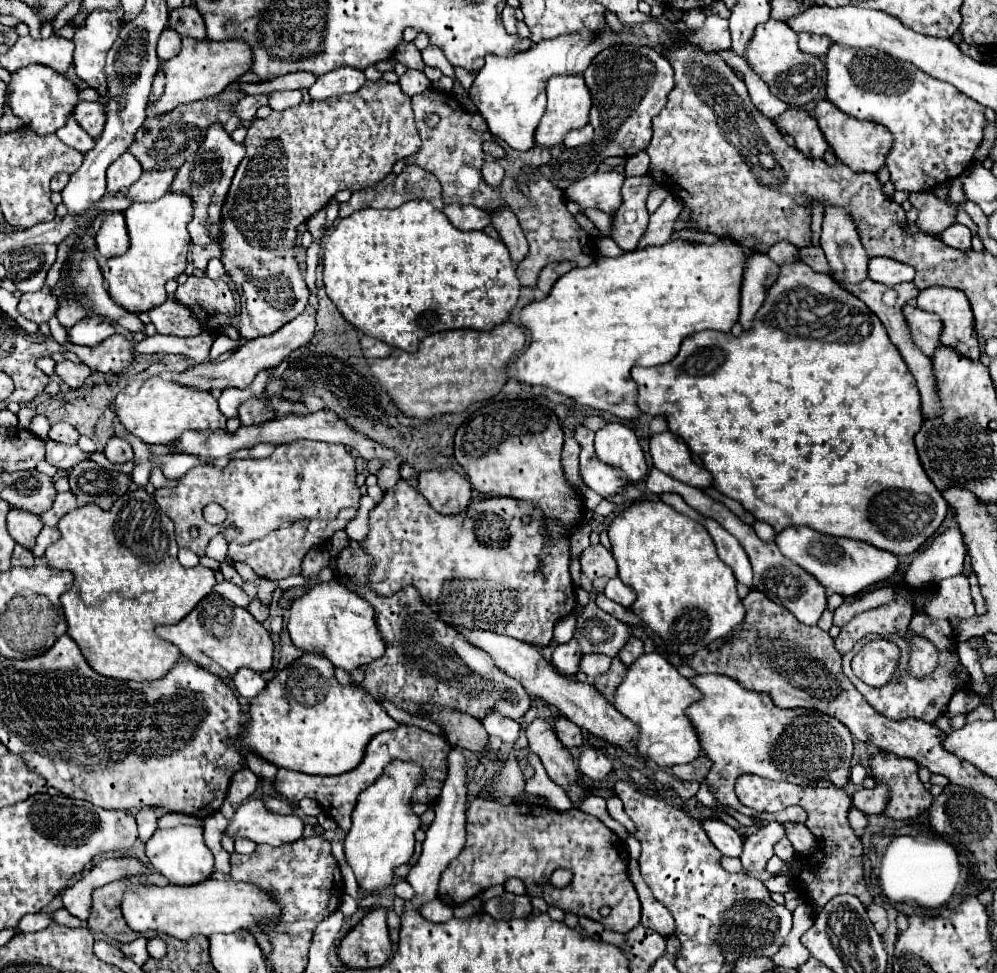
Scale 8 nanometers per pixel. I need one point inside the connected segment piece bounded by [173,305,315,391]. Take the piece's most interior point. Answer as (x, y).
(238, 371)

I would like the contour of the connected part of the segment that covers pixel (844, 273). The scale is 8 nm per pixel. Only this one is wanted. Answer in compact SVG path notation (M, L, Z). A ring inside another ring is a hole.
M825 207L821 247L841 283L859 283L867 279L869 257L859 239L853 217L843 207Z

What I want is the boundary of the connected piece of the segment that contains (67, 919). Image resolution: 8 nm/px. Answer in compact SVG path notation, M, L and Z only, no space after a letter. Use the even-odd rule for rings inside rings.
M59 909L59 911L55 913L55 917L53 917L53 923L59 923L59 925L71 928L83 926L83 922L71 915L67 909Z

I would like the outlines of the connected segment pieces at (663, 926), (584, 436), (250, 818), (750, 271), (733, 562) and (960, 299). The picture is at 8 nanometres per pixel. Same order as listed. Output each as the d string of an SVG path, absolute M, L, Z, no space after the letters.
M633 859L629 863L629 877L639 893L641 905L643 905L643 915L641 915L641 923L653 931L657 931L663 937L669 937L675 931L675 921L671 919L671 913L667 911L667 907L663 907L651 893L651 889L647 887L647 883L643 881L641 873L639 873L639 865Z
M581 421L573 425L573 435L575 435L575 441L581 445L581 475L583 475L583 481L593 491L597 491L601 497L605 497L605 495L617 493L619 487L629 483L627 475L621 469L611 467L607 463L601 463L597 459L595 449L593 449L593 435L595 433L589 431Z
M249 799L237 807L227 833L233 837L247 837L255 843L279 847L301 839L303 819L297 815L273 813L261 799Z
M753 253L747 259L745 265L745 279L743 279L743 289L741 289L741 317L739 323L743 329L753 327L755 313L765 301L765 293L769 287L777 281L779 275L779 265L773 263L767 255L763 253Z
M703 517L703 525L709 531L709 535L713 537L717 553L723 559L723 563L727 563L733 569L739 583L745 583L751 587L753 585L751 563L749 563L749 557L743 551L743 547L737 543L737 539L729 531L725 531L719 523L715 523L715 519Z
M927 287L917 297L917 307L937 313L943 319L941 343L953 347L971 361L979 361L979 343L973 323L973 311L963 291L951 287Z

